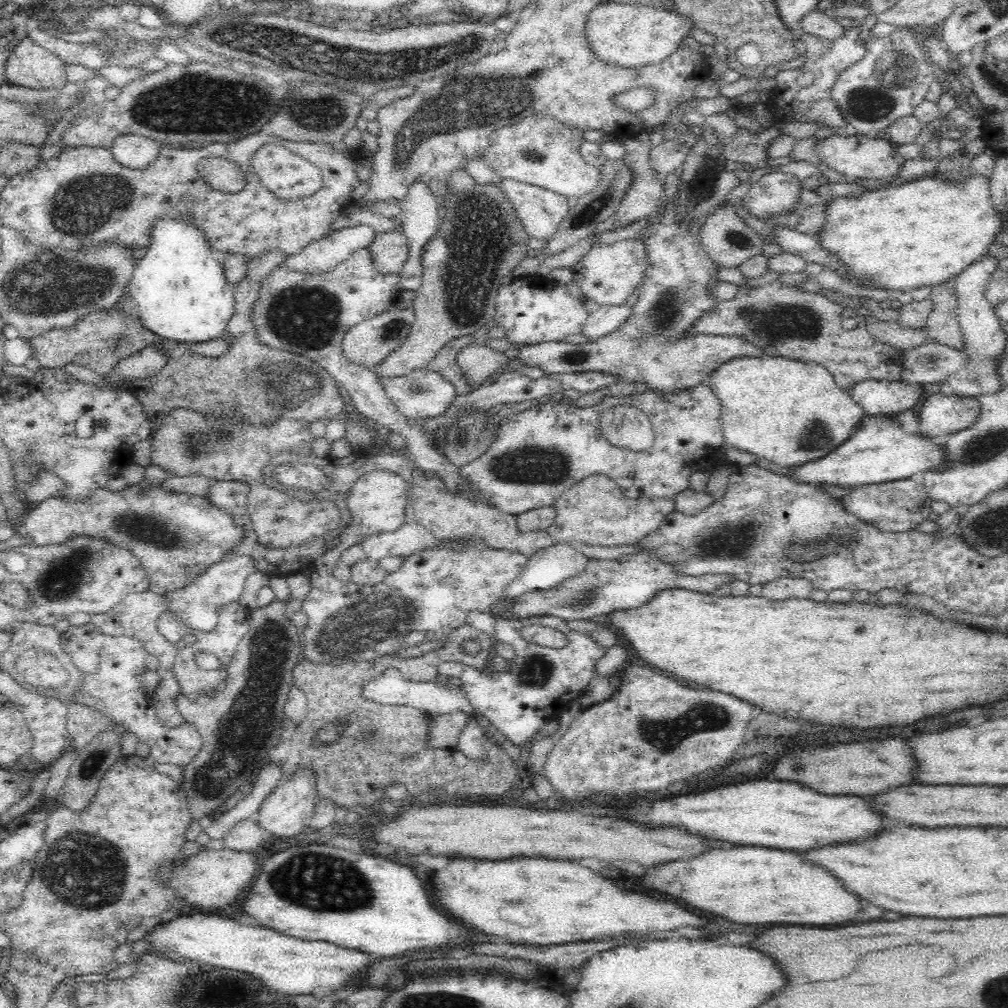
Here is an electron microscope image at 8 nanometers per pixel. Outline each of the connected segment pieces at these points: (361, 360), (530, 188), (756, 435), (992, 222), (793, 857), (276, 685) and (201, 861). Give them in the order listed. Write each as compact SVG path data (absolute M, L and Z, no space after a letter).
M396 307L393 310L384 311L382 314L362 320L361 323L355 324L344 335L342 341L343 355L346 357L346 360L354 364L361 364L373 369L381 360L385 360L390 353L404 344L414 323L415 314L412 308L400 309Z
M502 179L500 189L514 205L524 231L535 239L552 239L569 211L567 197L545 188Z
M781 356L738 357L716 368L707 384L721 404L719 419L725 447L756 454L780 466L793 468L825 457L845 443L866 416L850 393L834 383L828 369L812 361L795 361Z
M970 171L960 184L949 182L939 172L917 178L915 182L895 186L873 187L856 198L827 199L826 222L814 238L845 266L853 278L867 276L888 290L911 292L922 286L936 286L956 277L982 255L987 254L996 235L1006 231L991 203L990 178Z
M736 846L732 850L714 848L690 860L676 860L676 862L662 864L656 868L654 874L646 874L640 880L642 886L648 890L658 890L690 908L698 908L702 912L716 914L738 924L788 922L792 925L824 926L824 924L838 924L838 922L852 920L862 910L860 898L854 896L854 892L848 892L822 866L804 862L804 858L798 852L786 852L774 848L754 848L754 846Z
M275 600L263 608L254 605L249 620L249 631L242 637L238 650L230 664L224 668L226 678L222 692L208 698L201 704L192 702L182 693L175 698L176 706L184 721L192 723L202 735L203 746L192 758L190 764L182 767L183 783L181 789L186 793L193 819L210 816L223 802L233 795L241 783L253 780L256 769L268 760L268 751L280 742L282 723L285 720L284 704L288 694L295 686L294 666L302 656L301 630L286 617L286 606Z
M202 847L196 855L174 865L160 866L156 870L158 881L170 885L176 891L178 900L187 904L196 904L204 908L220 908L233 902L240 903L246 896L246 890L256 878L256 856L251 851L232 849L212 850Z

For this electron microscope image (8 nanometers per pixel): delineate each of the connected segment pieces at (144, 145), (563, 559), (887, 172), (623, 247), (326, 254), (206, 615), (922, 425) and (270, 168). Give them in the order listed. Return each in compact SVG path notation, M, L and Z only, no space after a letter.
M126 134L118 136L111 146L114 161L121 166L142 169L146 168L152 160L158 158L159 150L162 144L151 140L150 138Z
M554 543L528 557L522 573L503 592L505 602L526 592L557 588L564 580L576 577L586 568L588 557L573 546Z
M832 135L829 138L818 140L814 146L815 153L824 165L845 175L848 180L889 181L900 173L906 160L897 152L891 142L870 138L867 135L842 136Z
M620 240L614 244L592 246L580 261L572 266L572 278L582 289L585 301L600 305L624 305L642 282L647 267L645 245L642 240Z
M363 223L344 227L311 243L302 253L288 255L280 265L294 272L328 272L336 264L350 258L356 250L370 247L376 236L377 232Z
M230 555L220 562L211 564L204 574L200 575L189 586L165 594L166 612L172 612L185 626L199 631L211 631L218 620L218 608L226 604L242 601L245 598L245 582L256 572L251 556Z
M932 394L921 404L917 434L930 439L943 434L951 435L973 425L979 412L980 404L974 397Z
M266 144L260 147L252 155L251 166L253 173L260 178L262 185L281 200L300 203L302 196L316 194L324 184L321 171L312 162L282 145Z

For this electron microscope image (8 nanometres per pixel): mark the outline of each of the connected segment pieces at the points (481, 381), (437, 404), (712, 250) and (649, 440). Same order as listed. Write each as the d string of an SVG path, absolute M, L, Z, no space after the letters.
M469 344L457 354L457 365L466 376L466 383L472 387L470 391L487 384L490 374L503 368L509 361L504 353L486 345Z
M427 366L408 372L404 376L382 378L380 382L386 396L394 403L398 412L416 422L423 422L444 414L457 395L454 385L444 380L441 374L430 370Z
M732 204L709 212L705 217L705 222L701 224L701 228L700 243L702 243L702 247L722 267L738 267L752 256L763 253L766 248L759 233L738 216Z
M632 403L608 408L597 423L606 440L621 449L642 452L654 444L651 420Z

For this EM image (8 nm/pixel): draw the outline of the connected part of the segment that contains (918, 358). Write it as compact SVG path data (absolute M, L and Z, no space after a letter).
M932 341L905 352L899 380L908 384L941 383L958 372L968 360L966 350Z

